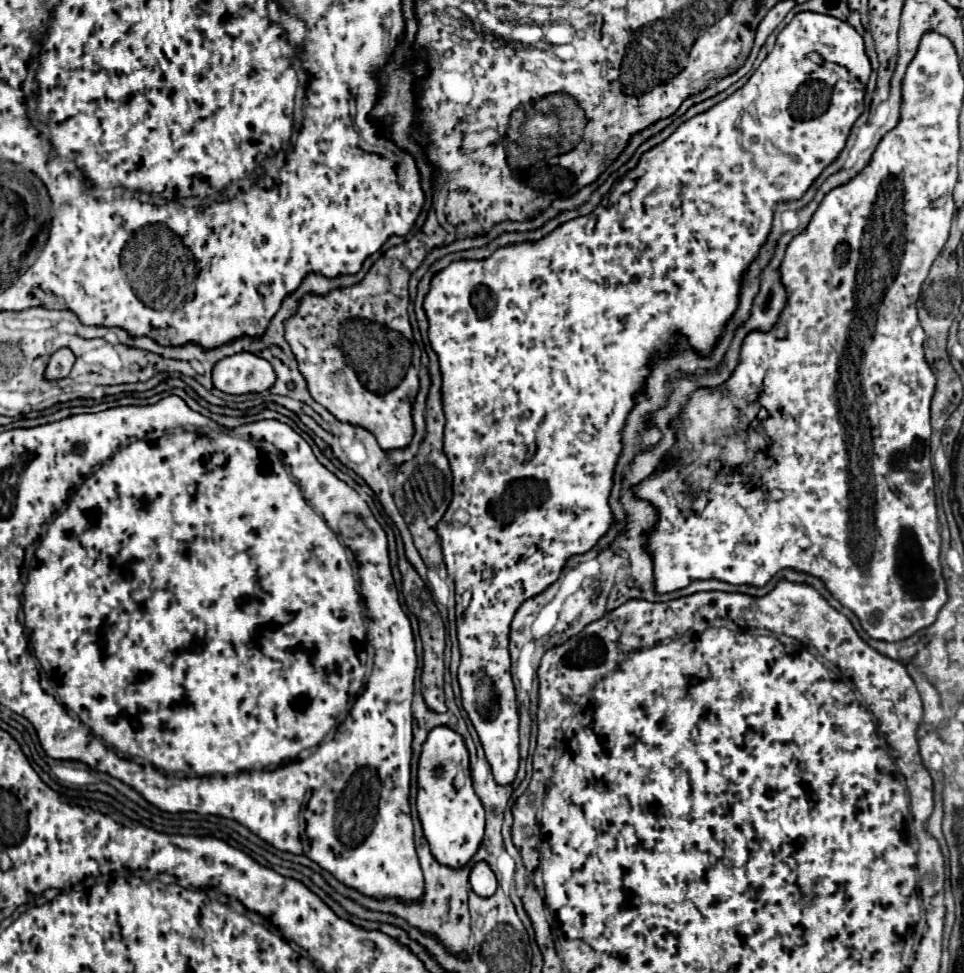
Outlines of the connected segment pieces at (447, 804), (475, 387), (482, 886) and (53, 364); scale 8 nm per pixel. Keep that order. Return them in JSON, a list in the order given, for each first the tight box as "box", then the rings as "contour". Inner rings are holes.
[{"box":[418,727,484,867],"contour":[[[448,727],[430,731],[418,765],[418,815],[434,859],[446,867],[464,867],[484,839],[484,807],[472,789],[468,751],[458,733]]]},{"box":[424,13,870,785],"contour":[[[798,13],[794,19],[780,31],[776,45],[772,53],[762,61],[762,65],[754,71],[754,75],[748,79],[748,83],[732,93],[722,103],[714,105],[712,109],[688,119],[682,123],[662,145],[642,155],[640,165],[636,171],[630,171],[624,179],[620,179],[612,191],[610,201],[602,201],[600,207],[592,213],[592,217],[578,217],[564,225],[560,225],[556,231],[546,235],[538,243],[524,243],[514,247],[496,249],[490,259],[484,261],[456,261],[450,263],[444,271],[440,271],[432,283],[430,293],[424,299],[424,309],[430,321],[430,345],[438,353],[440,359],[440,371],[442,371],[442,405],[446,415],[446,427],[444,427],[444,453],[450,461],[452,475],[454,475],[454,497],[452,503],[438,523],[438,537],[442,553],[444,553],[444,565],[448,569],[448,575],[456,583],[456,595],[458,595],[458,607],[456,607],[456,625],[458,625],[458,641],[462,651],[462,661],[458,669],[458,681],[462,689],[462,707],[466,709],[480,743],[484,747],[486,759],[492,767],[492,775],[496,783],[510,785],[516,779],[516,771],[519,768],[519,710],[516,705],[516,693],[512,677],[510,677],[510,655],[508,655],[508,631],[510,621],[516,613],[516,609],[530,597],[542,593],[546,587],[550,587],[558,577],[560,571],[570,555],[586,553],[590,547],[596,545],[596,541],[608,531],[612,523],[612,513],[608,507],[608,495],[612,487],[612,473],[616,459],[620,455],[622,443],[622,427],[628,411],[632,409],[634,393],[642,389],[644,379],[648,375],[648,363],[650,357],[660,351],[664,355],[670,355],[670,347],[676,343],[676,331],[686,335],[694,349],[698,353],[708,353],[710,347],[716,343],[722,325],[730,319],[738,305],[738,287],[742,271],[748,267],[752,257],[758,253],[758,247],[766,241],[766,235],[772,227],[772,213],[774,205],[778,201],[790,201],[800,199],[806,189],[812,185],[812,181],[822,173],[826,165],[830,165],[838,153],[846,145],[846,137],[854,125],[854,121],[864,111],[864,89],[870,77],[870,61],[864,53],[864,41],[856,33],[854,27],[848,23],[830,17],[830,15],[818,15],[818,13]],[[530,443],[536,443],[536,455],[526,461],[526,453],[530,449]],[[536,545],[534,557],[526,557],[528,549]],[[484,673],[486,683],[492,685],[496,697],[490,703],[490,709],[494,715],[484,715],[478,705],[478,691],[482,689],[476,681],[476,675]]]},{"box":[470,861,496,897],"contour":[[[480,861],[472,867],[470,871],[470,887],[478,897],[492,897],[496,893],[496,877],[492,873],[492,869],[488,867],[488,863]]]},{"box":[44,347,74,381],"contour":[[[66,347],[64,349],[58,349],[50,357],[50,361],[48,361],[48,367],[44,371],[44,379],[48,379],[48,381],[60,381],[60,379],[64,379],[64,377],[70,375],[72,365],[74,365],[72,351],[66,349]]]}]

